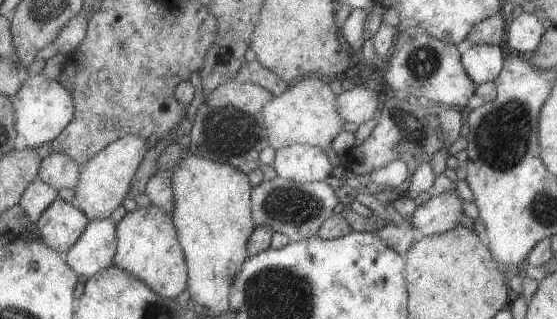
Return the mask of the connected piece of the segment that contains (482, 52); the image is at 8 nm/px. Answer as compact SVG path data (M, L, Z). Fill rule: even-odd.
M475 44L461 48L460 60L469 79L478 86L497 77L504 58L498 45Z

